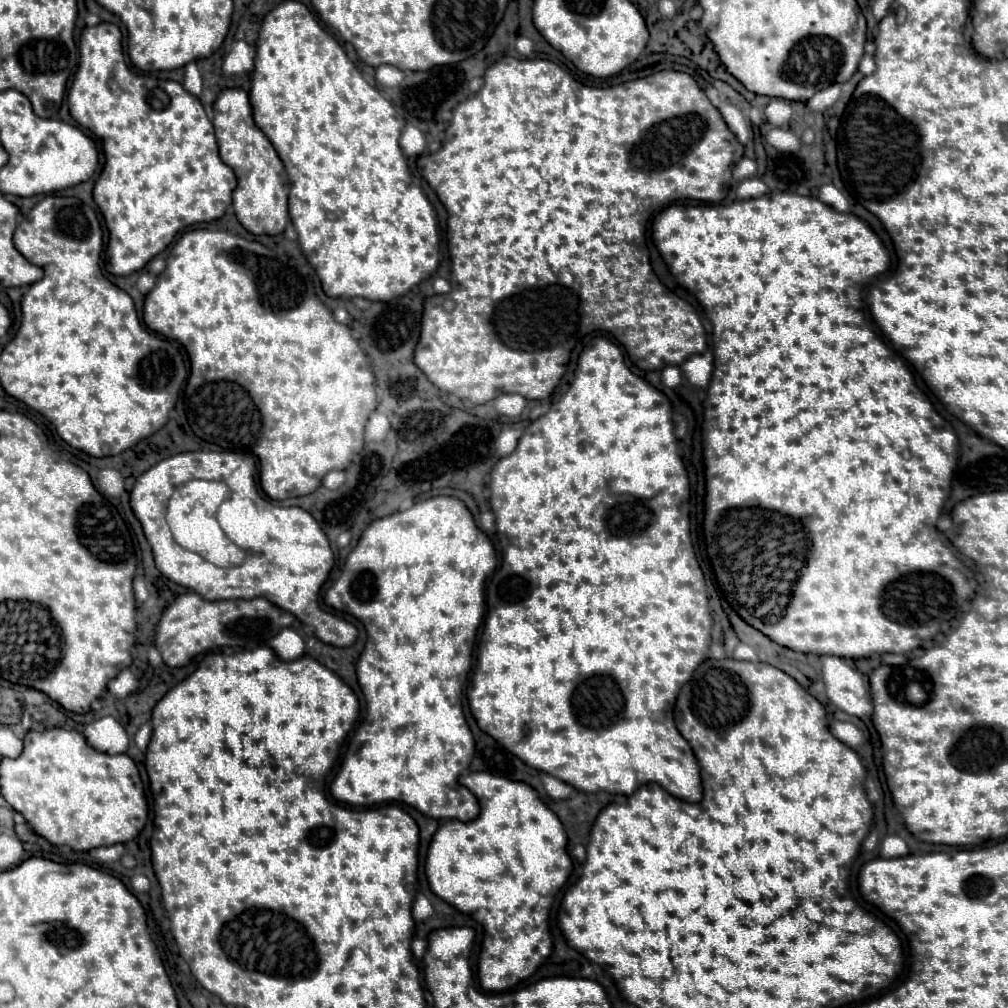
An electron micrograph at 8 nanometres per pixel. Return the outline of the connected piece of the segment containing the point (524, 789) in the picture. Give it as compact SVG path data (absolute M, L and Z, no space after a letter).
M473 772L461 776L459 782L469 788L479 806L481 814L469 824L443 824L427 850L425 874L429 888L455 906L463 914L473 916L485 930L481 954L479 954L479 984L487 992L503 992L529 978L543 960L551 954L549 936L549 908L557 890L565 884L571 874L571 858L567 854L567 834L559 818L539 800L537 792L523 784L487 772Z

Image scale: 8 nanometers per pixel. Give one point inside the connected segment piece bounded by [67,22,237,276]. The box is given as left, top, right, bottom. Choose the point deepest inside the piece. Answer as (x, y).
(162, 173)

